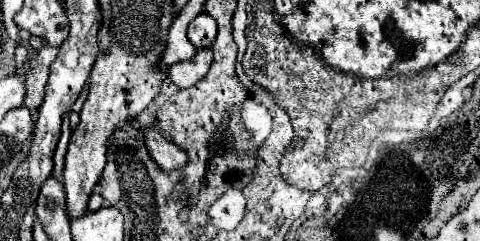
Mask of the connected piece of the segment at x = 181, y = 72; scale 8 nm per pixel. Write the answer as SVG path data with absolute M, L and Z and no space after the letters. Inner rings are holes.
M204 47L204 49L198 49L192 59L172 65L168 75L180 89L184 89L184 87L192 87L196 81L200 81L208 73L210 65L212 65L212 49Z

